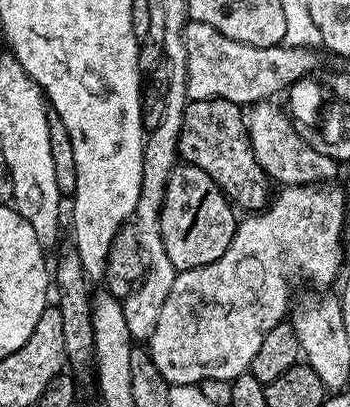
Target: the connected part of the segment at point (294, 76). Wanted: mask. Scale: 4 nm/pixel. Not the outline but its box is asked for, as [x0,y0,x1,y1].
[184,20,315,107]

